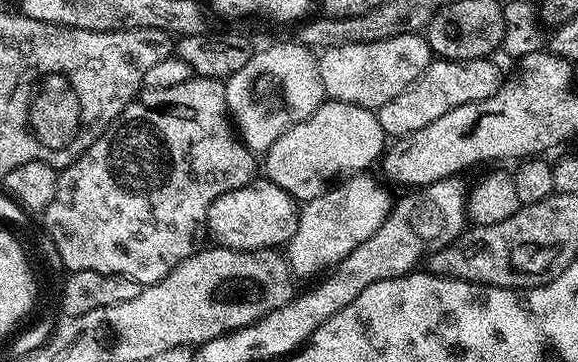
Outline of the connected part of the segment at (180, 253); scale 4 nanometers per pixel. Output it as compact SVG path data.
M194 76L193 79L183 82L179 86L170 86L168 90L145 90L138 95L136 100L130 102L121 113L114 118L112 124L93 145L84 152L80 158L66 168L60 169L57 181L61 188L56 191L55 198L51 198L51 206L47 206L43 213L45 219L44 231L51 241L52 247L57 247L57 256L66 264L69 272L79 270L95 270L99 274L111 274L126 276L142 286L147 284L158 284L179 262L183 262L198 251L197 239L207 232L207 221L209 208L223 194L231 190L246 188L253 183L259 172L258 157L250 150L235 131L229 115L229 107L225 101L225 86L220 80L212 80L206 76Z

